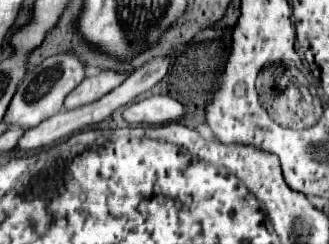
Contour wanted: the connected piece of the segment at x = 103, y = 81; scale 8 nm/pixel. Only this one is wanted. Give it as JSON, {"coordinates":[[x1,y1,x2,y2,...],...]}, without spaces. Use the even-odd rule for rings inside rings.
{"coordinates":[[110,70,106,72,98,72,94,76,84,78,78,88,74,88,66,100,64,100,64,108,66,110,74,110,74,108,82,108,90,102,100,100,104,94,108,94,110,90,114,90,126,76,124,74,114,74]]}

